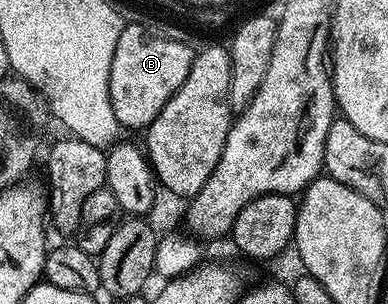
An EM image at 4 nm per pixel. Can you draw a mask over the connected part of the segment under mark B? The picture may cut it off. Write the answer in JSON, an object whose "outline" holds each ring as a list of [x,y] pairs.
{"outline":[[[141,24],[124,25],[109,72],[109,96],[120,127],[142,131],[165,108],[167,101],[185,84],[196,51],[169,39],[147,39]]]}

